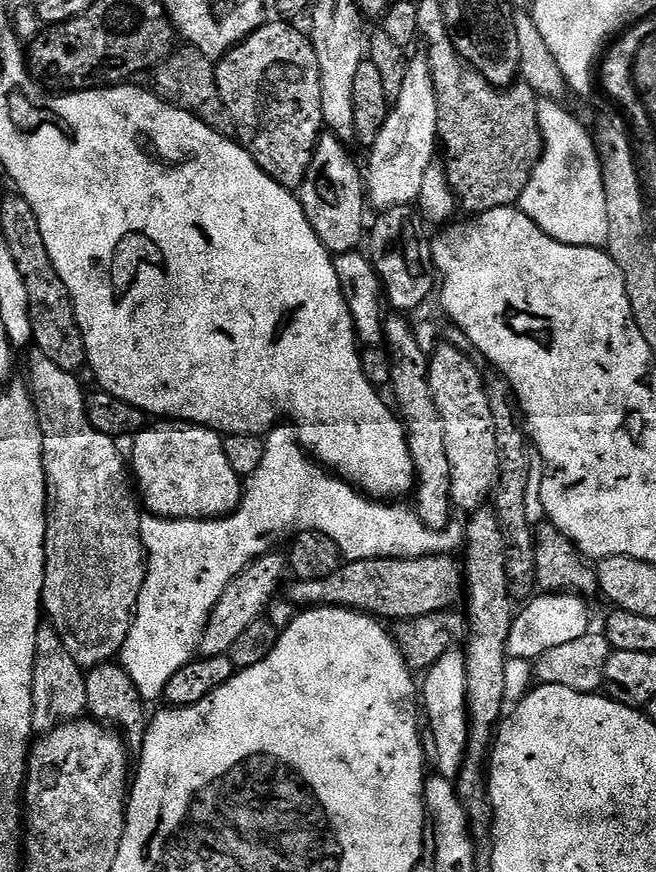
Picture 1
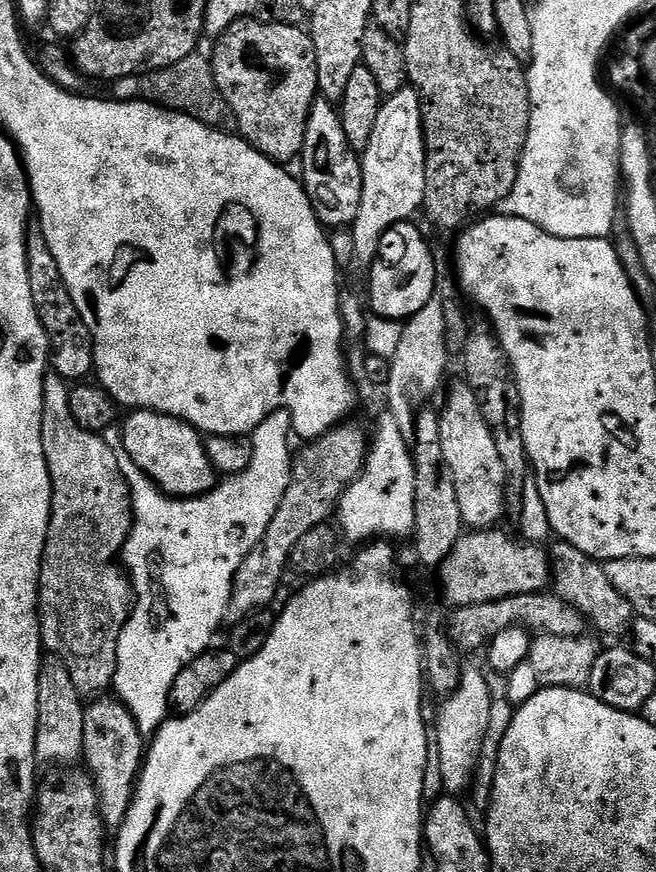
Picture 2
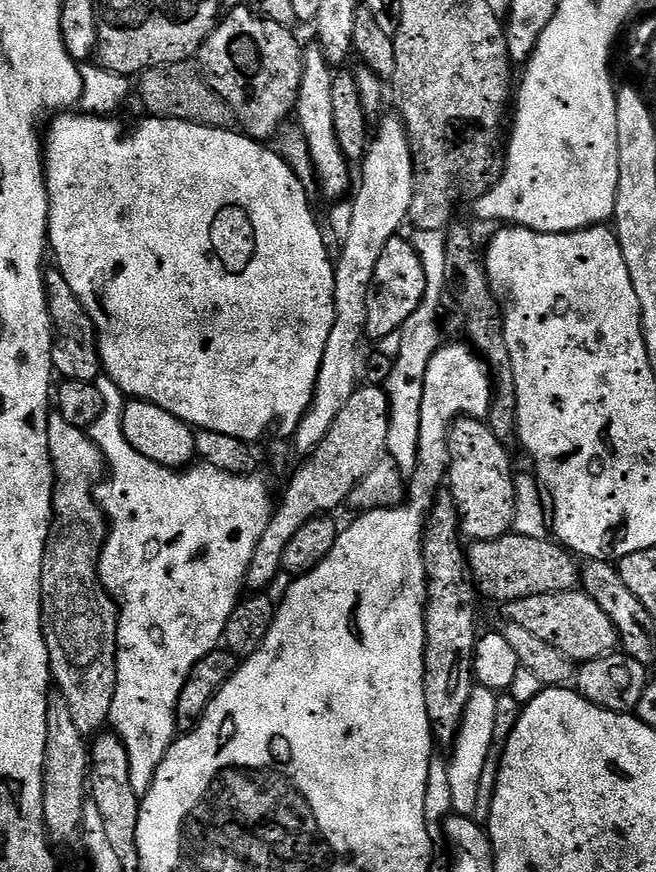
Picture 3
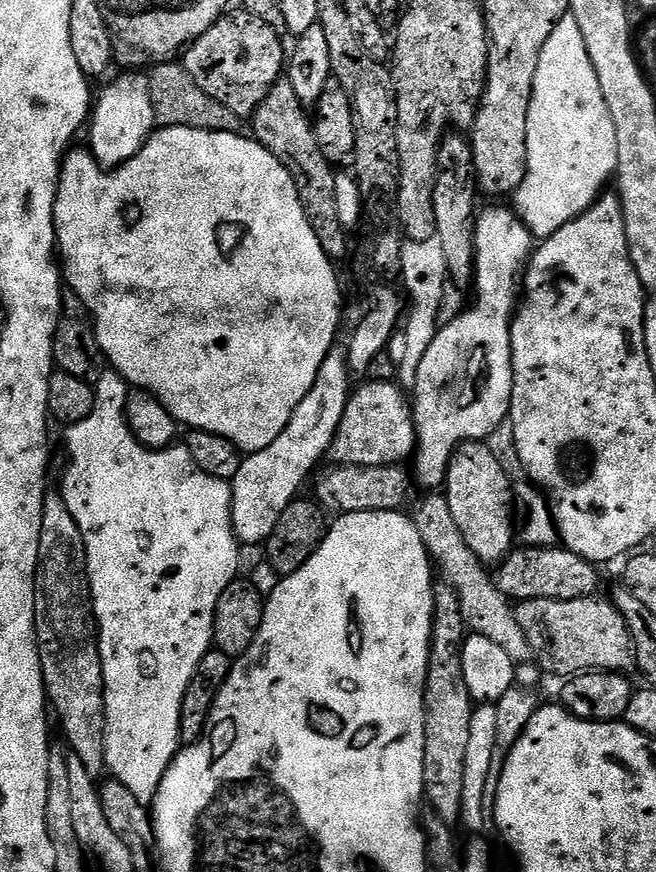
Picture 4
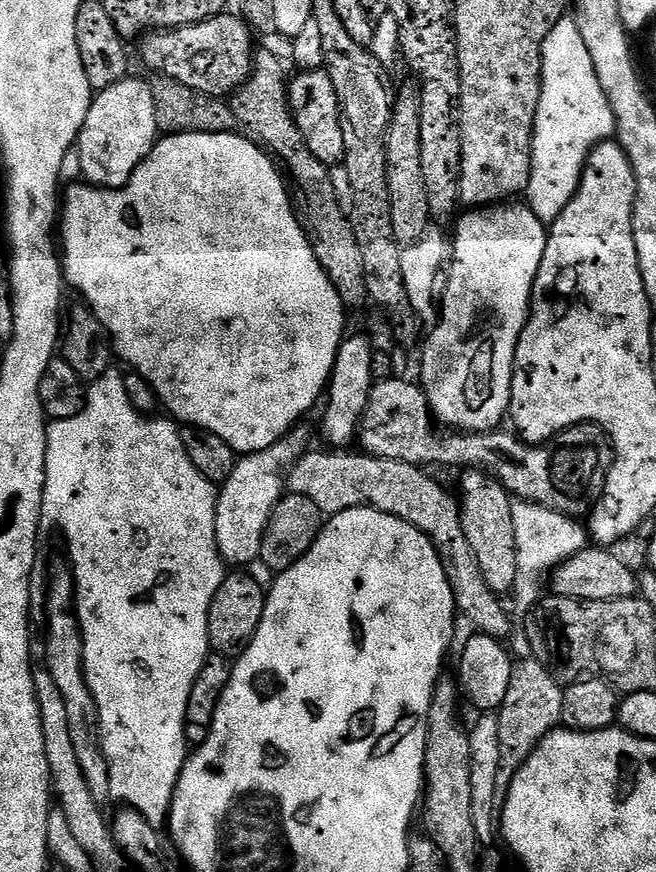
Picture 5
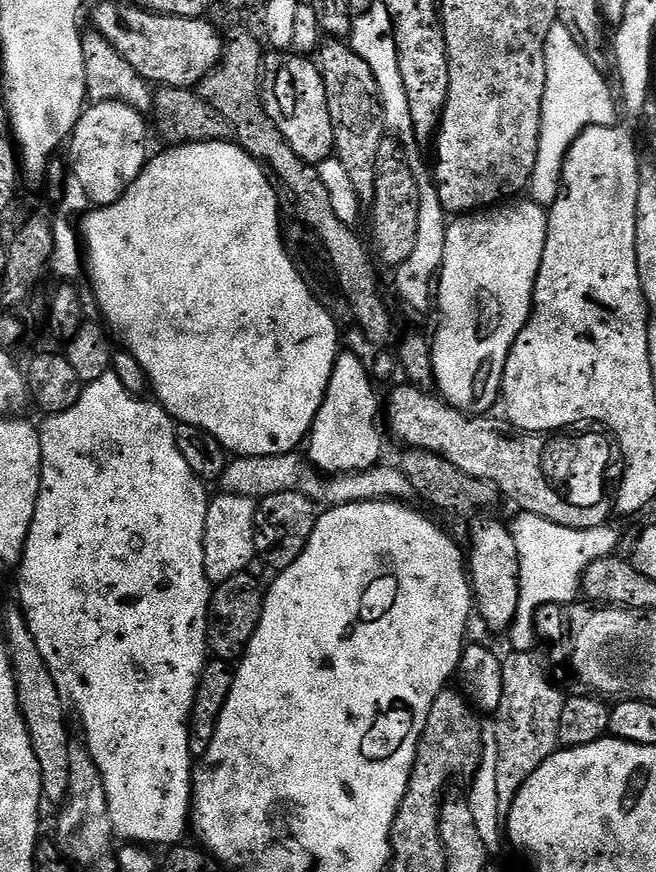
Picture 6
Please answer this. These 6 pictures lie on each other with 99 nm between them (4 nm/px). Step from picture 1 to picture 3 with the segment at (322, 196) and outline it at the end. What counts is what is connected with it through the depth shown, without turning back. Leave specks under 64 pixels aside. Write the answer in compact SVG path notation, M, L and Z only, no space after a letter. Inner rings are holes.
M319 46L304 48L302 82L298 86L294 120L306 138L306 146L310 148L318 192L329 202L343 201L353 187L354 172L348 169L351 168L350 161L342 154L342 146L338 146L338 134L334 134L334 68Z

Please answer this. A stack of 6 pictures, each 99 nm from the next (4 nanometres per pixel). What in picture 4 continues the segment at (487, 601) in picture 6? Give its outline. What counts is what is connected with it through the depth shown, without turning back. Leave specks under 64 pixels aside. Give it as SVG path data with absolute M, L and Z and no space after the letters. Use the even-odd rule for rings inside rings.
M468 440L456 448L448 463L444 494L462 538L485 565L492 566L513 551L516 515L512 480L487 444L485 441Z

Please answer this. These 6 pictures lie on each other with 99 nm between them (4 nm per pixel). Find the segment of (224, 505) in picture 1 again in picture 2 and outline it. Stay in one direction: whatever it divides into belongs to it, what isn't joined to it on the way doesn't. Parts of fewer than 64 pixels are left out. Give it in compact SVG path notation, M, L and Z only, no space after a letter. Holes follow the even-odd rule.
M132 410L127 415L120 432L123 455L129 456L165 494L177 498L202 496L216 487L218 473L204 449L205 437L192 425L161 412Z

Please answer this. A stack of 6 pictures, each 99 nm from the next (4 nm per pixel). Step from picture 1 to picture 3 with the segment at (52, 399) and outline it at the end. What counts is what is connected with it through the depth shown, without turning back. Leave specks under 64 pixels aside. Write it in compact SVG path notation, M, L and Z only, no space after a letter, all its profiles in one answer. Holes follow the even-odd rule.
M59 414L48 417L48 449L52 459L52 529L42 558L42 630L50 654L52 678L59 695L66 698L74 726L86 738L97 735L109 723L116 689L116 635L120 614L118 605L100 581L100 555L108 536L108 521L94 493L105 479L106 465L100 447L91 435L70 426Z

